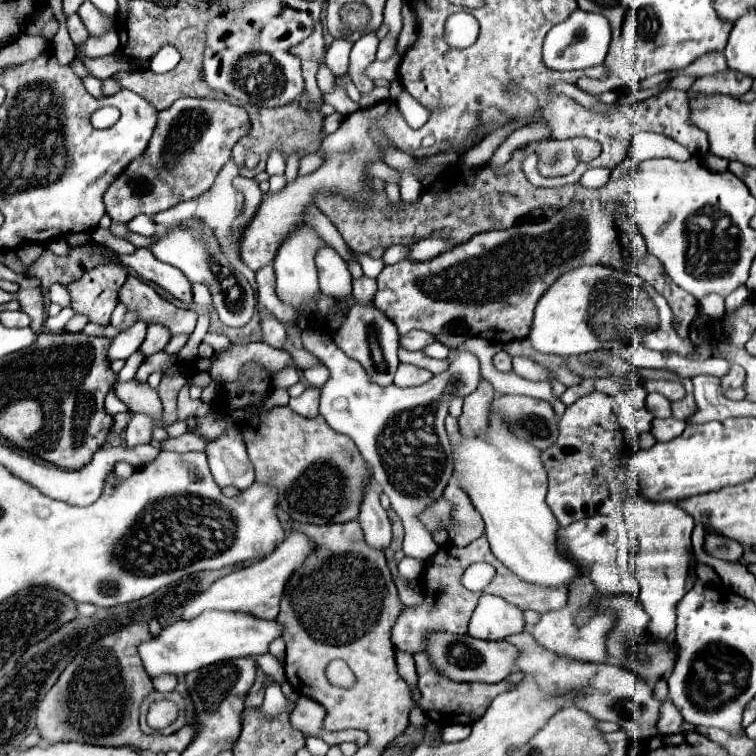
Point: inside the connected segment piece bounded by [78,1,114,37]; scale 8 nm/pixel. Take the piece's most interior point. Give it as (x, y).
(96, 22)

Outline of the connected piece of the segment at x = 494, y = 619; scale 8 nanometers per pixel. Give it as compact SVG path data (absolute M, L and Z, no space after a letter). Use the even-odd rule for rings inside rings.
M494 595L480 597L468 625L468 635L486 641L502 641L504 637L522 631L524 631L522 611L510 603L504 603L504 599Z

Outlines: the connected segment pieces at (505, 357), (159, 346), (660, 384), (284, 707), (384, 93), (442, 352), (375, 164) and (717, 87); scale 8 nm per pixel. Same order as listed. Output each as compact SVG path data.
M500 351L496 357L494 357L494 367L498 371L512 371L512 357L506 353L506 351Z
M150 325L148 333L146 333L146 339L144 339L144 343L140 345L138 351L144 357L150 357L150 355L162 351L168 341L170 341L170 333L162 325Z
M648 381L646 383L646 391L648 393L650 391L658 391L664 397L668 397L672 403L680 401L686 395L686 391L684 391L684 387L680 383L670 383L670 381Z
M279 684L266 687L266 695L264 695L264 703L258 709L264 717L278 717L282 713L292 713L292 707L288 705L288 699L284 697Z
M374 87L370 93L361 95L360 106L362 108L371 107L387 99L389 99L388 88Z
M436 341L436 343L428 345L428 347L424 349L424 353L428 353L428 355L430 355L430 357L434 357L434 359L446 359L446 357L448 357L448 353L450 353L450 349L448 349L446 345L442 345L440 341Z
M372 161L366 165L366 173L372 177L380 177L384 181L394 181L398 183L398 173L394 169L390 169L384 161Z
M720 71L714 75L700 77L690 91L700 91L700 93L726 93L732 97L744 95L752 85L752 79L748 75L736 75L734 71Z

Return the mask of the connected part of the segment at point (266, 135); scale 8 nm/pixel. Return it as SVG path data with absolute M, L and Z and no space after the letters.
M290 103L276 109L260 109L260 117L252 117L252 129L250 133L242 137L234 149L232 149L232 159L236 161L236 165L240 167L240 175L244 177L256 177L258 173L266 168L266 157L272 149L276 147L286 147L288 155L294 151L306 151L306 153L314 153L320 149L320 125L324 115L320 115L316 109L308 111L308 109L300 109L298 105Z

